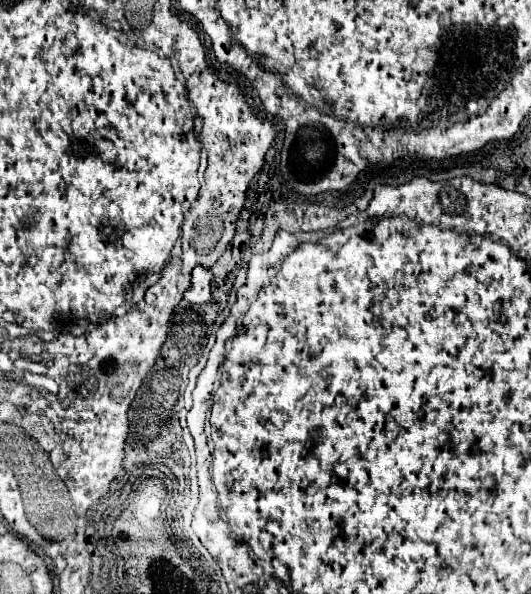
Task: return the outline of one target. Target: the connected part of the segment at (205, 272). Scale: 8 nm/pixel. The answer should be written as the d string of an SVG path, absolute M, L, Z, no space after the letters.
M201 264L193 270L191 288L185 292L185 300L191 304L205 304L211 300L211 280L213 274L209 268L203 268Z

